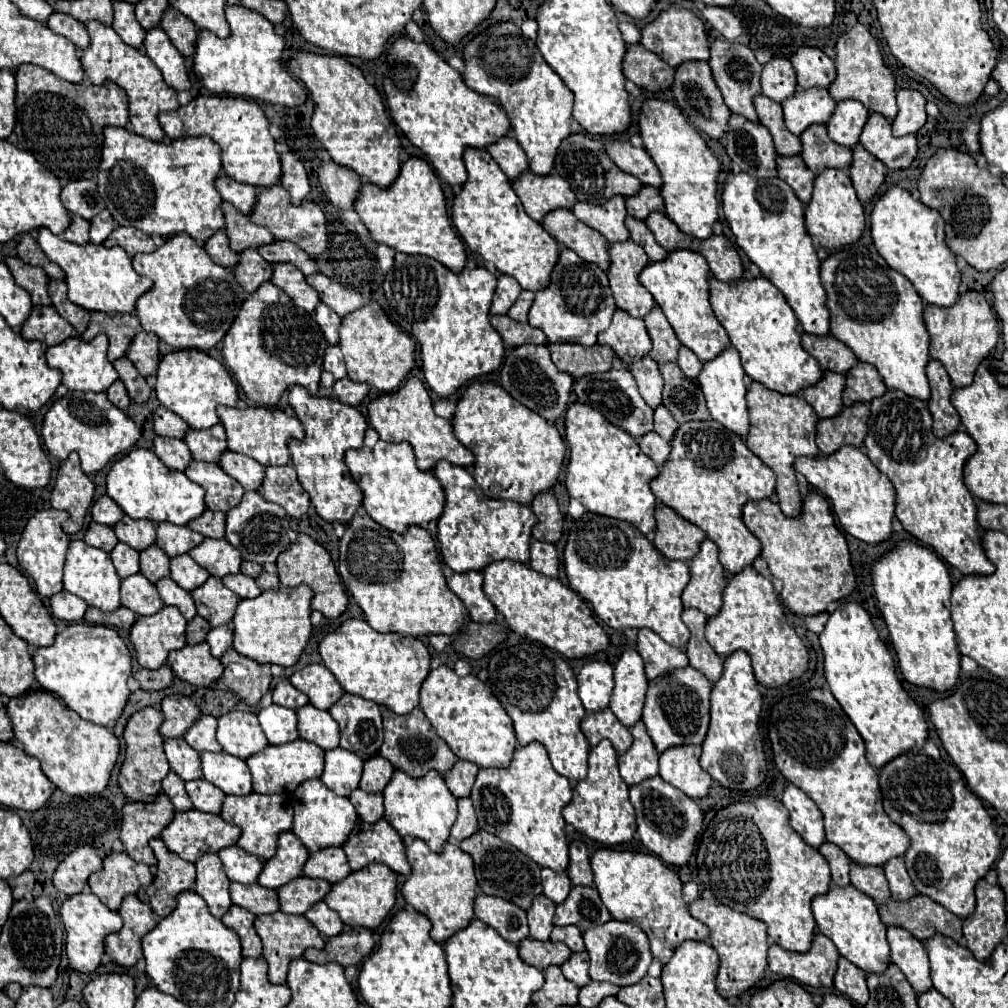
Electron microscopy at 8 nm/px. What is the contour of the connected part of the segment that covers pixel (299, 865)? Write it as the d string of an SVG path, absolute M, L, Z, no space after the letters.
M285 832L279 836L277 854L265 862L261 878L257 882L265 888L277 890L287 882L303 876L303 866L307 858L309 852L303 842L293 832Z

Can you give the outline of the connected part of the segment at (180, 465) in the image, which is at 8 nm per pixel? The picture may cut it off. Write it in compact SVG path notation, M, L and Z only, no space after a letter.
M157 436L157 438L155 438L153 452L155 452L157 458L159 458L165 466L169 466L171 470L183 472L183 470L193 462L193 456L191 456L187 444L181 442L181 440L177 440L177 438Z

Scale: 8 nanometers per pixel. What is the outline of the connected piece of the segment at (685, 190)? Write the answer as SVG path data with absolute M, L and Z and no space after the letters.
M653 98L647 100L639 114L639 134L643 138L645 150L657 164L663 176L663 200L667 216L685 234L707 240L713 236L713 224L719 220L717 212L717 178L721 172L719 160L709 150L705 138L695 132L687 118L673 104Z

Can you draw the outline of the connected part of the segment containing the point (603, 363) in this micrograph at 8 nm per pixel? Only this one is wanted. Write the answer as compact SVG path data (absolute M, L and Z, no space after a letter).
M549 344L551 356L555 366L561 372L571 374L575 380L583 378L585 374L595 374L595 372L607 372L613 368L613 350L609 346L591 346L585 350L583 346L577 344Z

